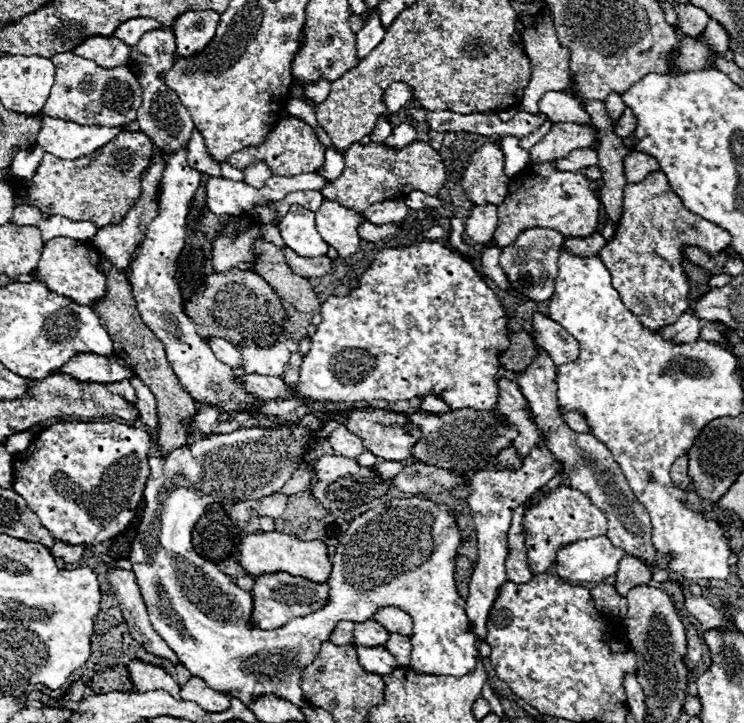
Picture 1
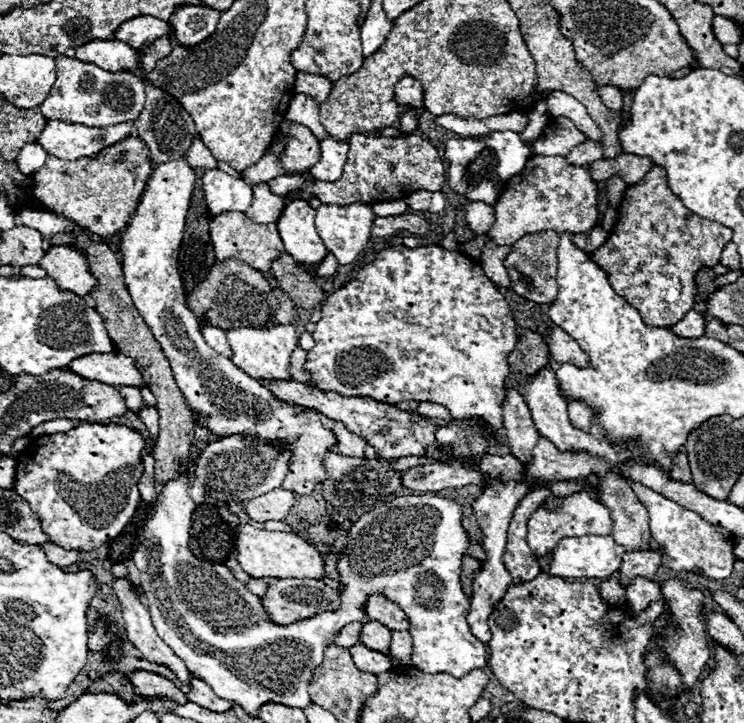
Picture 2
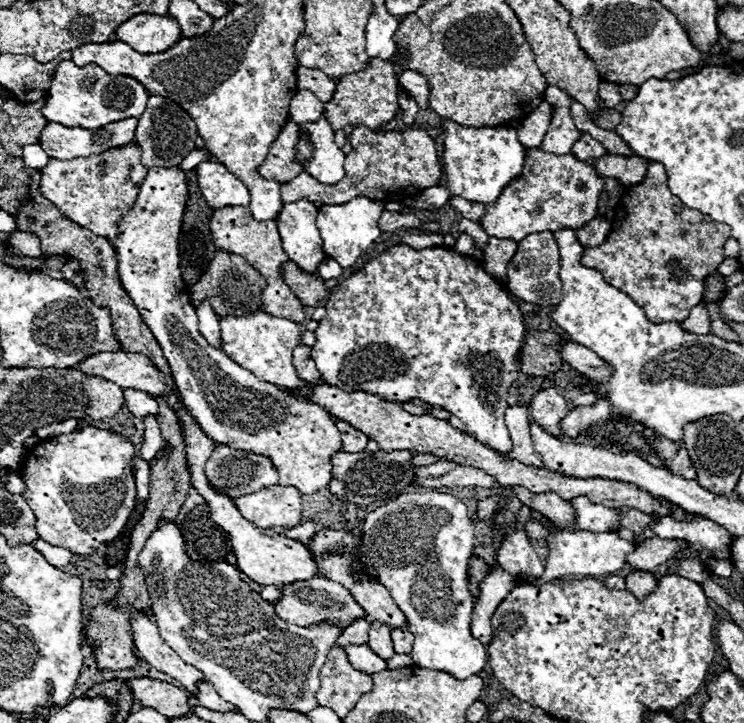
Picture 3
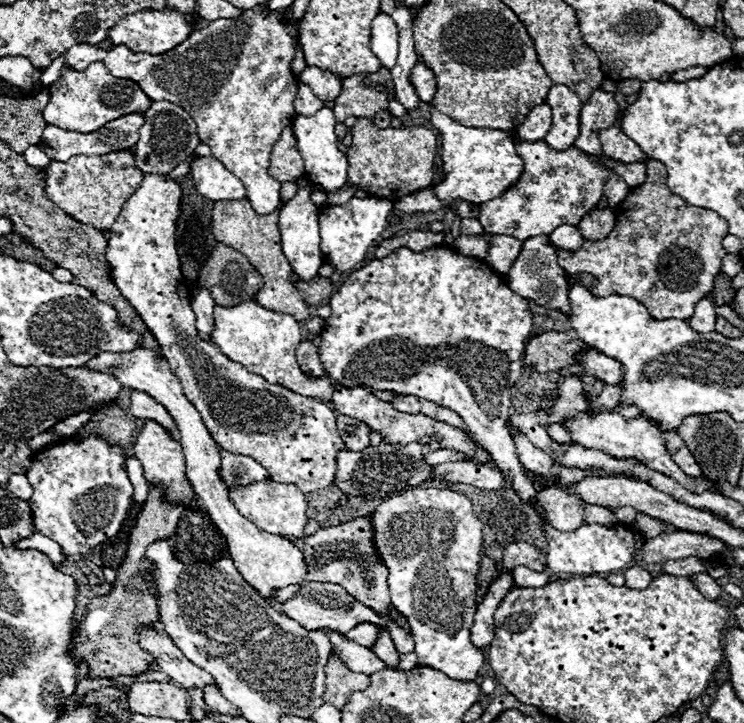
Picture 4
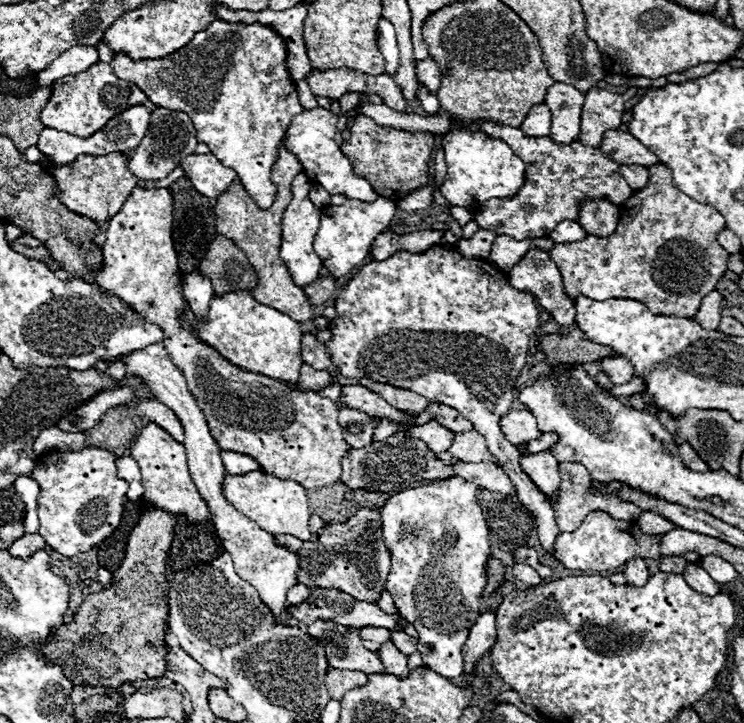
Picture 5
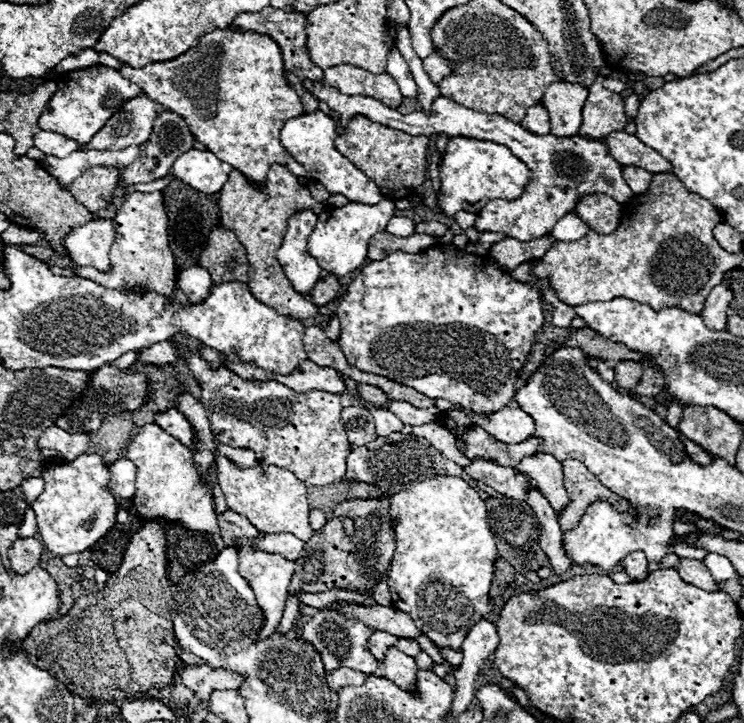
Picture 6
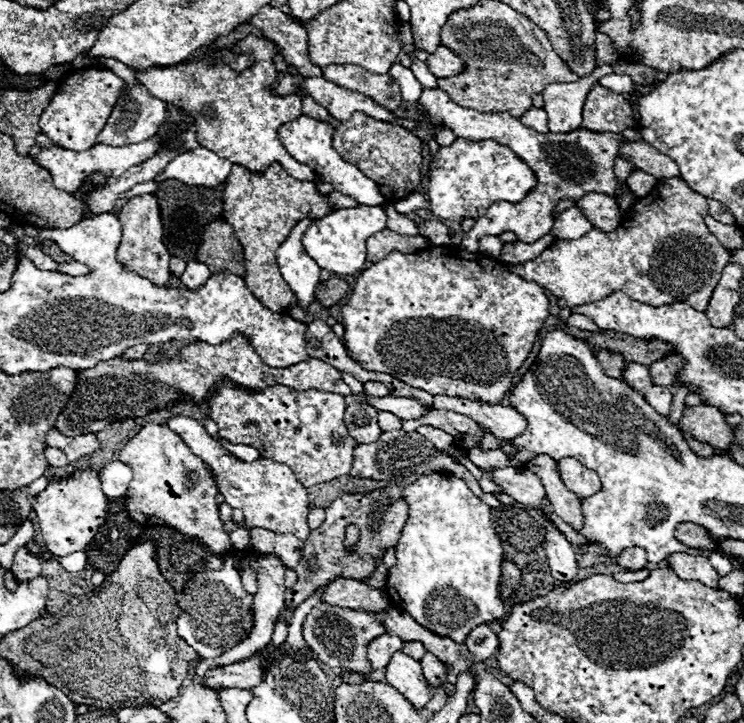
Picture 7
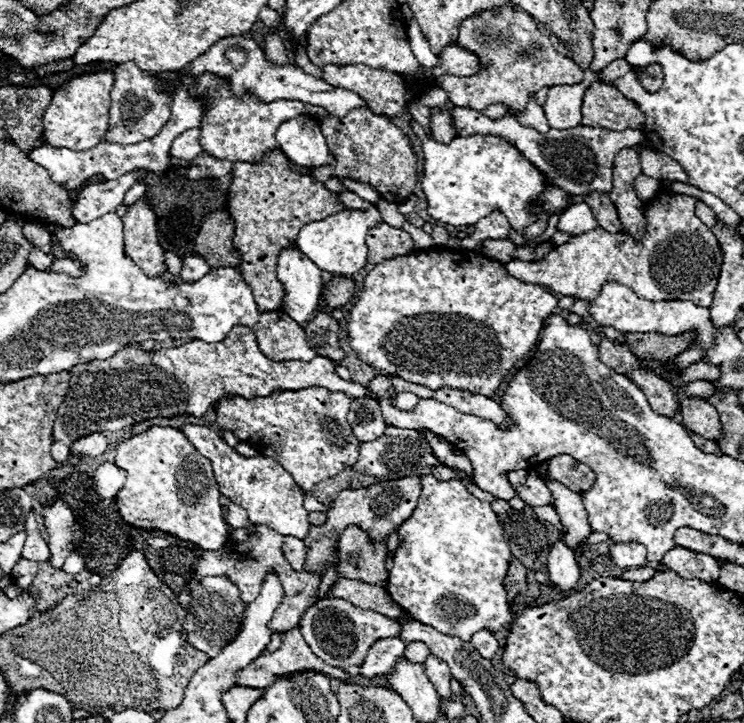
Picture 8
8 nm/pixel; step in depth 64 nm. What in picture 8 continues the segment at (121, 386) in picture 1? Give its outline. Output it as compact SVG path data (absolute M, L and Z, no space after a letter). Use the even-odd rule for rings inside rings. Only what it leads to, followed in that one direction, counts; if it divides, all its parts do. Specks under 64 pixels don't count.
M184 424L180 430L182 434L186 434L190 444L194 444L194 448L212 462L212 470L214 470L220 492L226 498L230 498L234 504L242 506L252 524L264 524L282 536L294 536L294 538L304 540L304 536L310 530L308 512L304 508L304 490L294 482L294 478L282 464L262 454L254 458L238 456L238 452L234 452L218 436L218 432L206 426Z

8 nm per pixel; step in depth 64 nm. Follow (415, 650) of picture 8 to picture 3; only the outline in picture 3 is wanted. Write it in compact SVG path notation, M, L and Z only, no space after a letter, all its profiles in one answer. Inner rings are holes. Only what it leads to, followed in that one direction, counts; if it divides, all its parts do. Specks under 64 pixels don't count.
M390 628L392 630L392 642L396 654L410 654L412 652L412 634L408 628Z

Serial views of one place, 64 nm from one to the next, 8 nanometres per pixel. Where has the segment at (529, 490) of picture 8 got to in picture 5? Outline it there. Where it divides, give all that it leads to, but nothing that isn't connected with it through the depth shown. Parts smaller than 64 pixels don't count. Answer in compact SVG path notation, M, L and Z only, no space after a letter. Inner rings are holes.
M456 462L452 464L454 476L464 478L466 482L476 484L478 488L502 494L514 494L514 486L510 486L510 478L492 462Z

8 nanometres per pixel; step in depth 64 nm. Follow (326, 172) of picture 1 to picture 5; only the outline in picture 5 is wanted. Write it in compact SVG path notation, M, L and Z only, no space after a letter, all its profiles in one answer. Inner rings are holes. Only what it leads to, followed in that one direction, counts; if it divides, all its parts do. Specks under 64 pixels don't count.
M326 108L306 110L292 118L286 130L286 146L290 146L290 150L298 156L298 160L302 160L304 174L310 178L310 182L320 184L330 194L346 194L348 198L370 202L378 194L372 192L374 188L364 178L352 174L350 160L342 154L342 150L336 144L336 122L338 116Z

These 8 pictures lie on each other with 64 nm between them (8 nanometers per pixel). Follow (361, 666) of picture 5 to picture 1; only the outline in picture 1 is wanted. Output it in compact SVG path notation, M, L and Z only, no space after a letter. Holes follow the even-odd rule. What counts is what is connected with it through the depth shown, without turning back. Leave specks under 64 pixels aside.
M358 646L358 660L368 672L378 672L378 674L390 674L398 668L396 658L388 652L386 646Z

